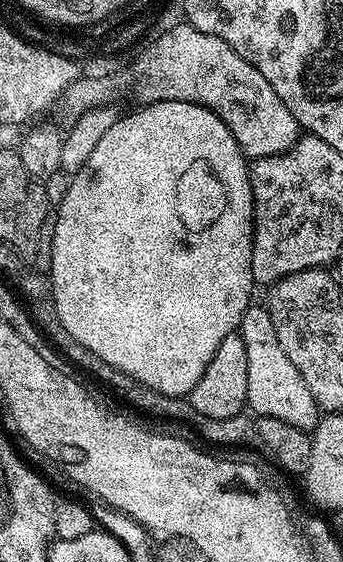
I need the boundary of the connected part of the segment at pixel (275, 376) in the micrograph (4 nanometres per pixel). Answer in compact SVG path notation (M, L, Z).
M250 304L243 312L239 333L243 336L243 345L247 348L247 406L257 418L278 418L295 428L306 432L312 431L319 421L319 407L315 396L311 396L311 388L307 388L307 380L299 376L299 368L287 360L283 352L283 344L279 344L279 336L275 336L275 324L271 324L271 316L264 305Z

